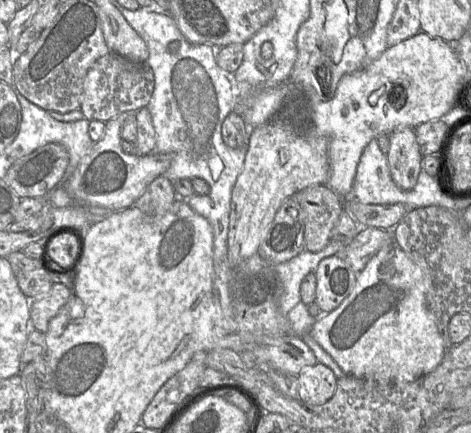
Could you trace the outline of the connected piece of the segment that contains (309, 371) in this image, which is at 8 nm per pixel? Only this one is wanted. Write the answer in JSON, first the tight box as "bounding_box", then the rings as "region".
{"bounding_box":[297,363,338,405],"region":[[[321,363],[304,367],[297,378],[298,399],[312,405],[321,405],[331,399],[338,380],[333,371]]]}

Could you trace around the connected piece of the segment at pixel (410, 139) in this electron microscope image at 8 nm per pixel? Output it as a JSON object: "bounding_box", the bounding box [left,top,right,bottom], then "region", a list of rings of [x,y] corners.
{"bounding_box":[386,128,423,191],"region":[[[399,128],[390,134],[386,157],[394,183],[404,191],[413,189],[421,171],[423,157],[414,128]]]}

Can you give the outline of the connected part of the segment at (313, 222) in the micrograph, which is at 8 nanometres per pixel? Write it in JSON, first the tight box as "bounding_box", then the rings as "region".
{"bounding_box":[293,184,344,252],"region":[[[327,184],[309,186],[293,196],[303,212],[305,250],[318,252],[332,239],[332,230],[344,210],[344,201]]]}

